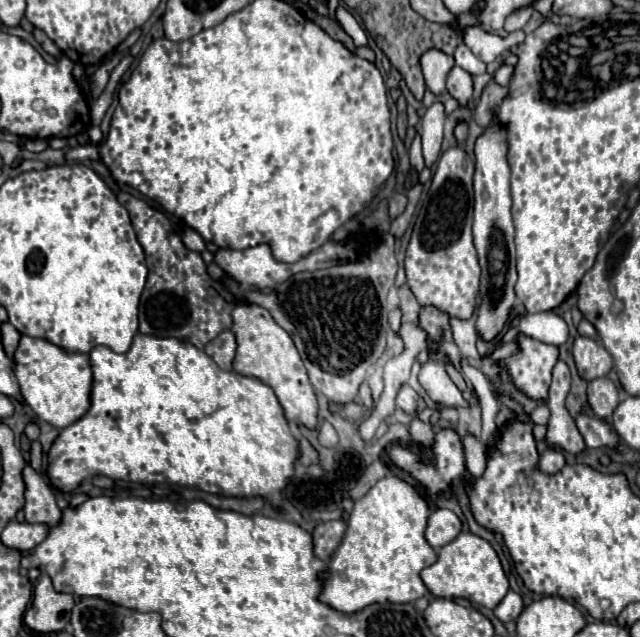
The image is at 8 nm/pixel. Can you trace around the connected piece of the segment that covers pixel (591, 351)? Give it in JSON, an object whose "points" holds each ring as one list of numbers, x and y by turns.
{"points":[[578,335,572,345,572,355,582,379,592,381,596,377,604,377,612,367,610,353,594,339]]}

